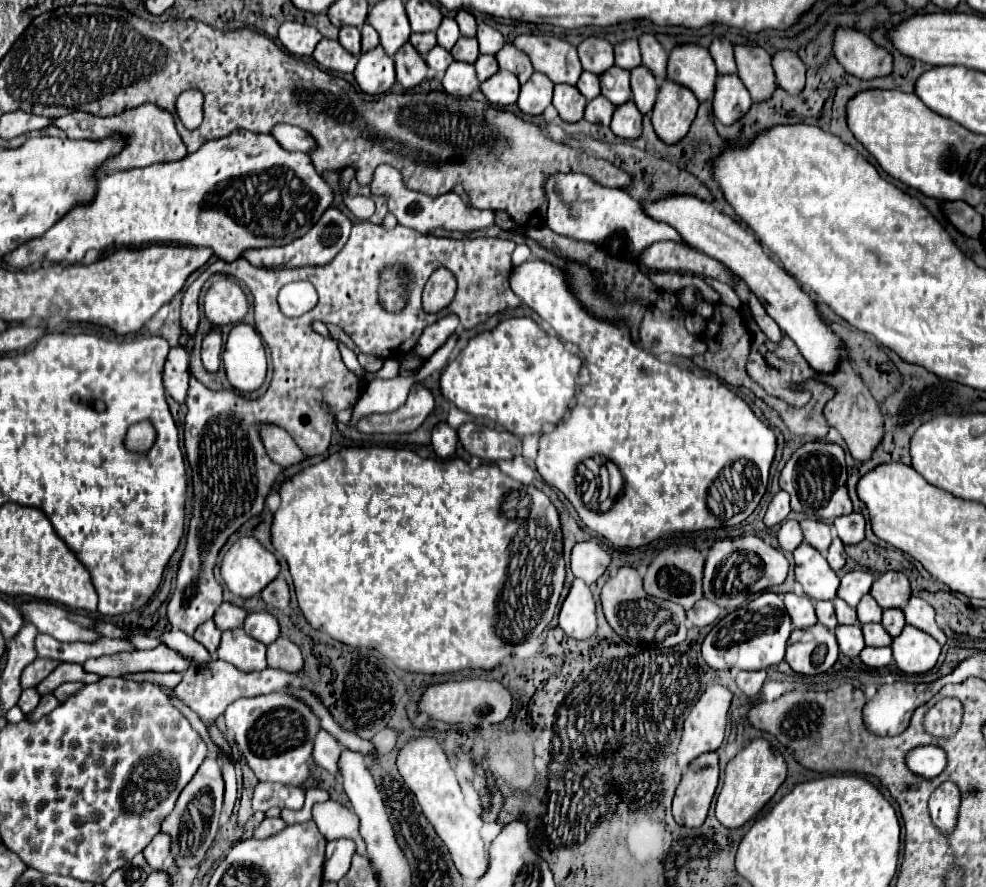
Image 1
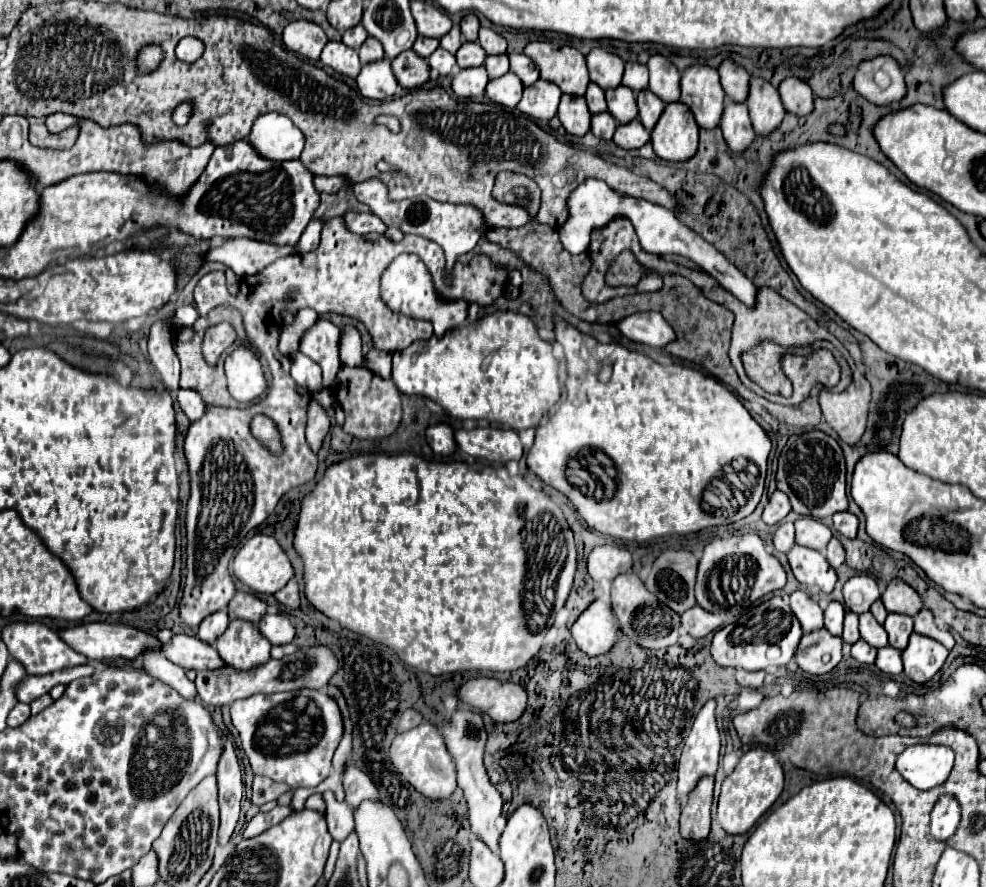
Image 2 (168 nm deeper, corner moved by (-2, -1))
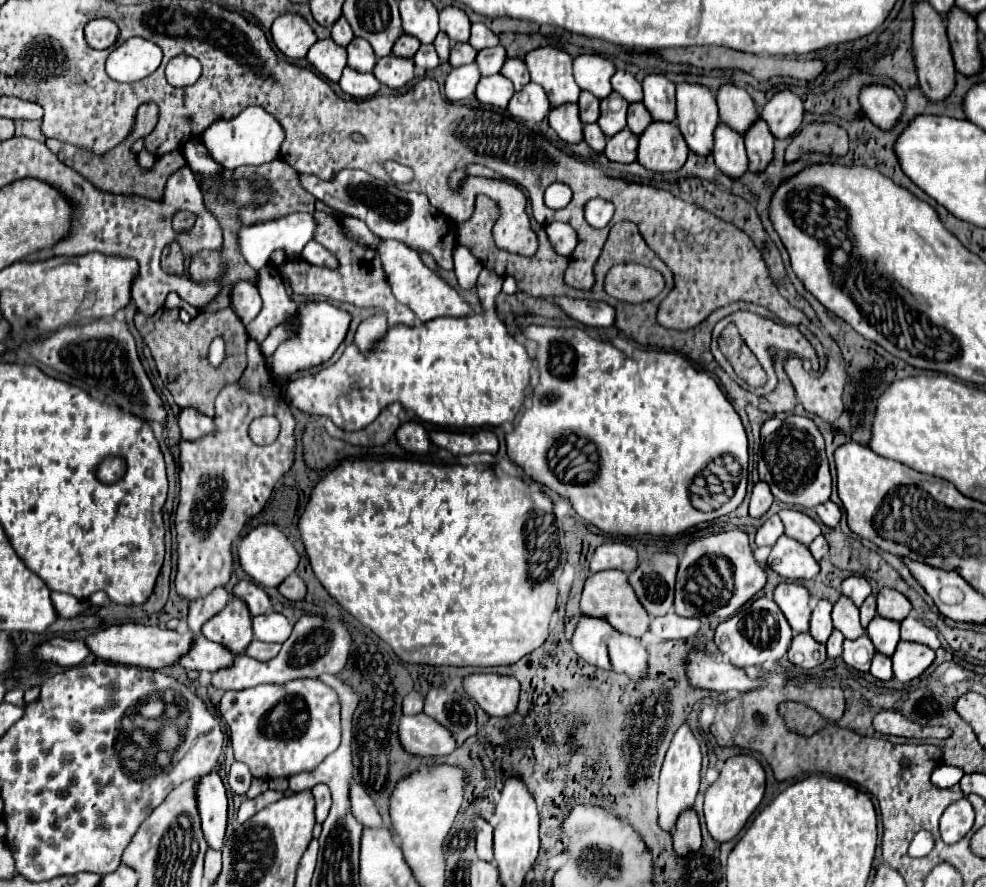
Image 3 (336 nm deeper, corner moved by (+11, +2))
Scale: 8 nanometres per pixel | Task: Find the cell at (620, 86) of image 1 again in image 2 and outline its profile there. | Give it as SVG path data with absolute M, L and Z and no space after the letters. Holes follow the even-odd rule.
M618 86L614 90L608 90L606 100L608 100L608 112L616 118L618 124L628 124L638 116L636 98L634 92L630 92L630 88Z

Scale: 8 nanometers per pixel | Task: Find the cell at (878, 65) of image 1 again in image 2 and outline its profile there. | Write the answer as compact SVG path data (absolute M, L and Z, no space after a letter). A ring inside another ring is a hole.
M878 56L860 64L854 76L854 90L876 106L888 106L906 96L906 82L894 58Z

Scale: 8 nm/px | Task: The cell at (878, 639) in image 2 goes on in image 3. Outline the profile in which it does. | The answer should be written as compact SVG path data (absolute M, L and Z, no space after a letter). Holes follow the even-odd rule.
M843 595L833 607L833 625L845 635L845 639L857 639L865 633L865 629L859 623L859 609L851 599Z

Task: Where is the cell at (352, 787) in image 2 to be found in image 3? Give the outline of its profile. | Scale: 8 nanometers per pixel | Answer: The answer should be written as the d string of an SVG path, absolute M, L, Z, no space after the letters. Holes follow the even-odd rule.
M355 781L351 783L351 789L349 789L349 801L351 801L351 813L359 823L363 823L365 827L379 827L381 825L381 815L375 807L373 799Z

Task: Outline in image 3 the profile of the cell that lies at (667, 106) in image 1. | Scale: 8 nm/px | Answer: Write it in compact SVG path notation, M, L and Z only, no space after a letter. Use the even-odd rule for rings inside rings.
M653 121L639 135L637 161L657 173L669 173L683 167L689 147L675 123Z

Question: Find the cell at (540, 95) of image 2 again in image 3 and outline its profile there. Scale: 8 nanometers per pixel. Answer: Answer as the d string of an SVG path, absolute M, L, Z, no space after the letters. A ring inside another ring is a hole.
M529 83L525 85L525 89L517 91L511 101L509 101L509 107L511 115L519 117L519 119L525 119L525 121L541 121L551 105L549 105L549 99L545 97L545 91L541 89L541 85L537 83Z

